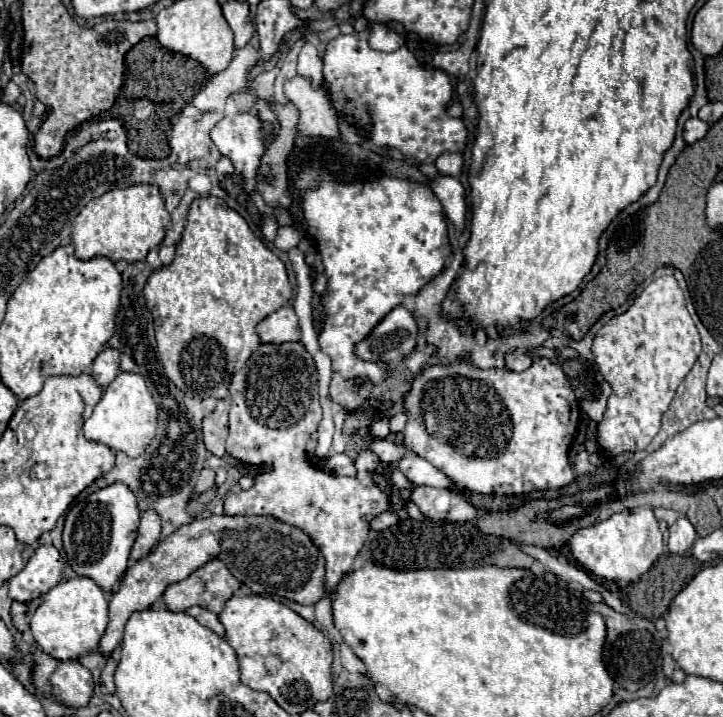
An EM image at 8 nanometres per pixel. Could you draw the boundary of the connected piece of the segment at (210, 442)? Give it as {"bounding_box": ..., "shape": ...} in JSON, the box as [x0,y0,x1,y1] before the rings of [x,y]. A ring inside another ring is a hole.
{"bounding_box":[203,399,231,457],"shape":[[[221,399],[215,411],[203,419],[203,443],[207,451],[211,451],[215,457],[225,455],[225,441],[229,435],[229,427],[227,427],[229,407],[231,407],[231,401]]]}

